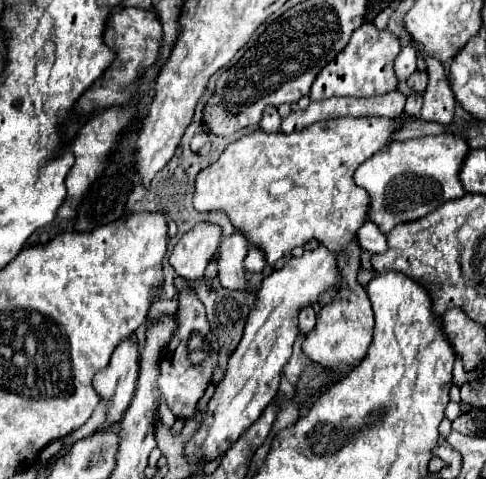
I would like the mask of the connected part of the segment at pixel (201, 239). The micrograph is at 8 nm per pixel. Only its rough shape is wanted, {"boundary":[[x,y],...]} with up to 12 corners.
{"boundary":[[199,222],[175,244],[169,262],[181,278],[201,278],[223,234]]}

